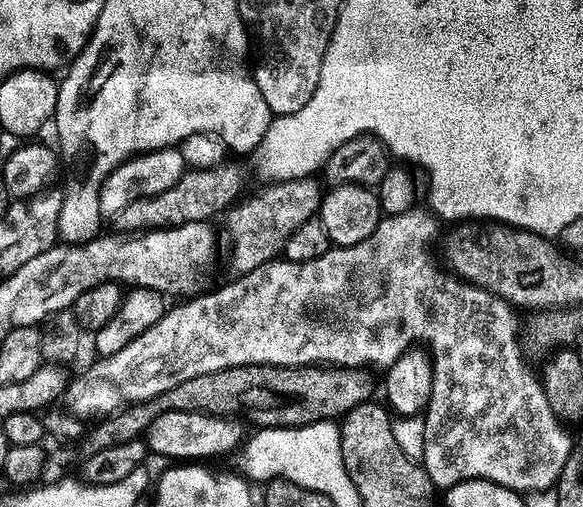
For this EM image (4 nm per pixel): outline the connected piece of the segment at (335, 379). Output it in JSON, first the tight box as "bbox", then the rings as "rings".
{"bbox":[41,366,373,483],"rings":[[[232,366],[207,376],[195,376],[195,380],[183,380],[183,384],[175,384],[175,388],[167,388],[150,402],[131,402],[121,407],[115,413],[94,421],[93,426],[82,433],[79,440],[69,440],[58,450],[50,449],[45,456],[45,463],[41,472],[42,483],[58,482],[70,477],[73,469],[80,467],[86,458],[95,456],[95,452],[103,452],[103,448],[115,448],[119,444],[138,441],[149,429],[152,422],[165,412],[189,412],[212,415],[238,415],[239,410],[249,414],[250,418],[258,422],[258,427],[289,427],[311,425],[313,422],[340,420],[351,408],[370,401],[373,386],[368,378],[355,368],[326,368],[325,366]]]}

